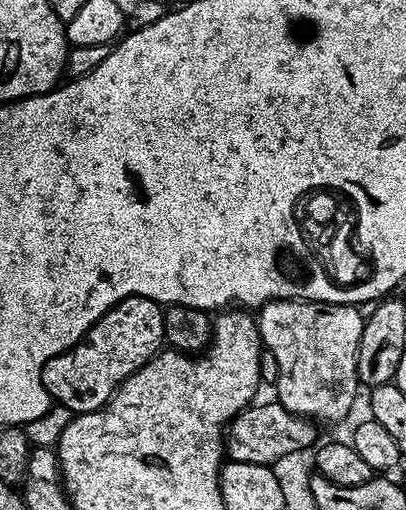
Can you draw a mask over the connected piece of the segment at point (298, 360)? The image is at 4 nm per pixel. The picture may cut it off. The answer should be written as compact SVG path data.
M272 299L264 304L256 315L262 346L274 354L276 365L280 365L276 399L284 409L294 415L305 415L307 419L319 424L338 423L353 409L354 402L358 399L358 391L360 392L356 361L360 353L364 320L357 306L348 303L316 303L302 299Z

